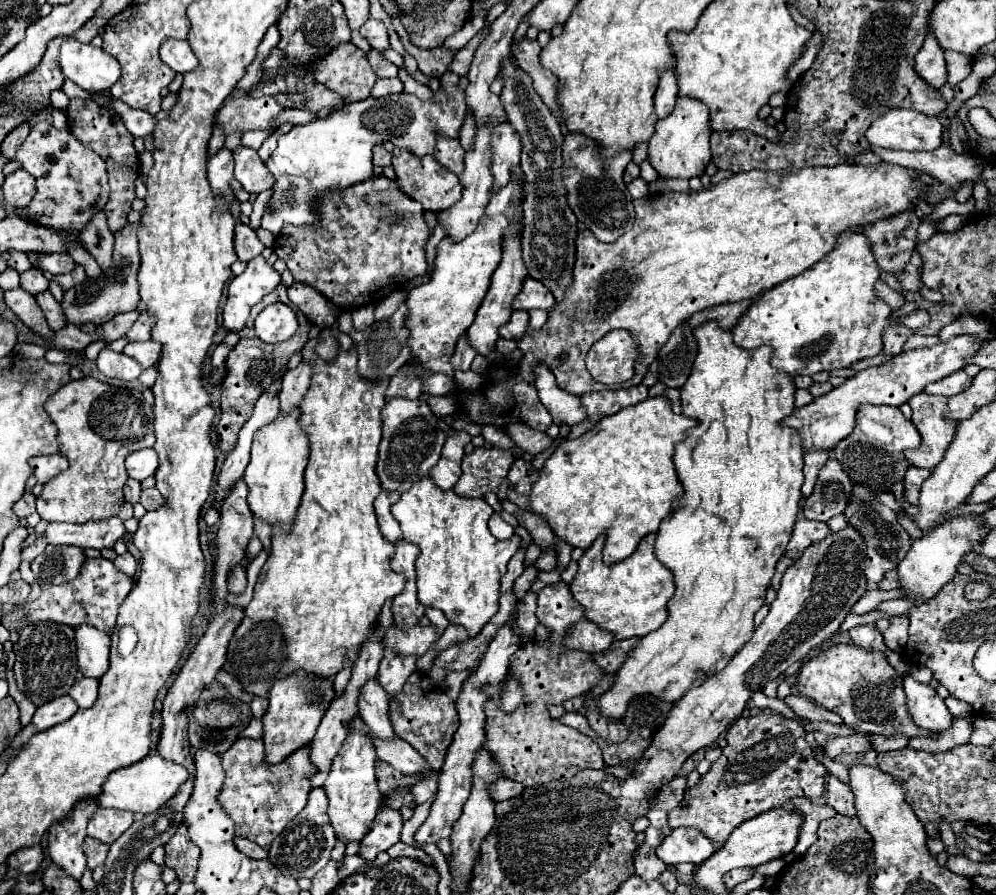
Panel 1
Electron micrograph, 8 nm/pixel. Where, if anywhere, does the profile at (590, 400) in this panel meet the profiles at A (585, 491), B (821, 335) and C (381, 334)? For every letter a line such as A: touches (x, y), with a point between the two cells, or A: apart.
A: touches (625, 407)
B: apart
C: apart

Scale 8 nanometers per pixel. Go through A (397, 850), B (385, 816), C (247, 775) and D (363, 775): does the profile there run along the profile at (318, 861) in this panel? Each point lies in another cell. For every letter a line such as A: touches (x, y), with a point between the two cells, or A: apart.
A: apart
B: apart
C: touches (292, 820)
D: touches (328, 814)

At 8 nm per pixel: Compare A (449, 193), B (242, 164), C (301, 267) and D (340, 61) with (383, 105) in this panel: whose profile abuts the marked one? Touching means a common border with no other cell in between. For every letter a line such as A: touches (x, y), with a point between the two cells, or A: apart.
A: touches (411, 151)
B: touches (270, 173)
C: touches (319, 203)
D: touches (356, 101)

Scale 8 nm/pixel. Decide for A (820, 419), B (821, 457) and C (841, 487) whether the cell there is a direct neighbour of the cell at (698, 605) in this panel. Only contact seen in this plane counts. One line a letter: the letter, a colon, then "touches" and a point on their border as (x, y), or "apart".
A: touches (793, 427)
B: touches (803, 474)
C: touches (800, 506)

